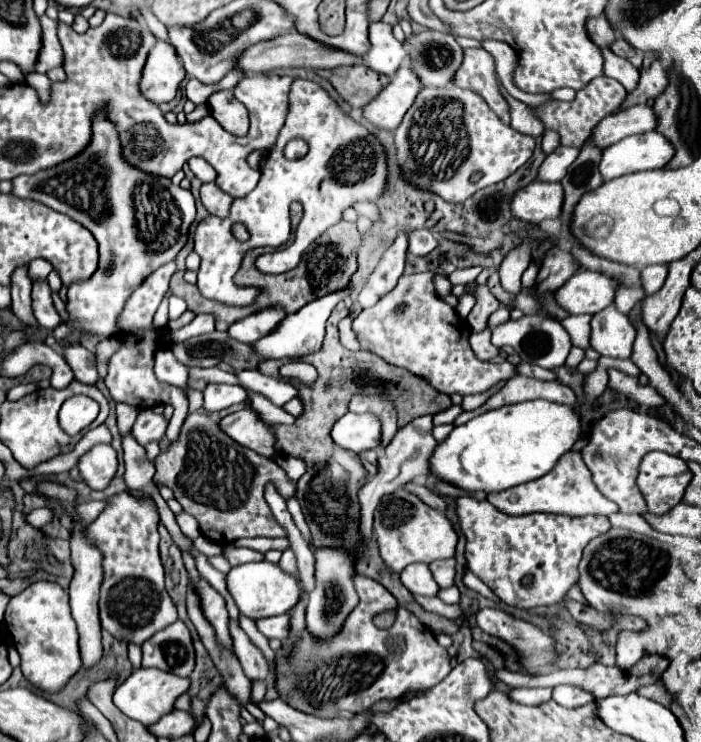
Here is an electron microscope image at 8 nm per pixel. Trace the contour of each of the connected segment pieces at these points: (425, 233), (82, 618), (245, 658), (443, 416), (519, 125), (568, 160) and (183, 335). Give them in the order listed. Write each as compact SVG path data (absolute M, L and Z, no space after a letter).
M415 229L407 237L409 237L409 253L413 255L427 255L437 247L437 239L429 229Z
M73 523L73 533L71 533L71 565L75 569L71 585L69 585L69 599L71 599L71 613L77 623L79 631L79 651L81 651L81 661L83 669L95 667L101 657L103 657L103 645L101 645L102 627L99 625L99 585L101 585L101 551L93 549L89 541L83 537L83 527Z
M231 623L231 637L233 637L233 649L235 649L235 655L247 675L247 679L251 683L255 681L265 681L267 679L267 661L265 657L261 655L261 651L249 641L249 637L245 635L245 631L237 625L237 623Z
M451 405L449 409L445 409L445 411L441 411L441 413L435 413L433 421L435 421L435 425L441 425L441 423L453 423L461 411L463 411L461 405Z
M503 89L503 95L507 97L507 101L511 105L511 127L515 131L519 131L519 133L525 133L525 135L531 135L531 137L539 139L543 135L545 127L539 121L535 121L535 117L531 117L527 105L523 105L517 99L513 99L505 89Z
M557 147L541 163L537 179L539 181L549 181L549 183L559 183L561 177L567 173L569 165L575 161L577 155L579 155L579 149L575 149L575 147Z
M197 315L189 325L185 325L183 329L173 331L173 335L171 335L171 343L187 341L189 337L203 335L203 333L211 333L213 329L215 329L215 321L213 321L211 315Z

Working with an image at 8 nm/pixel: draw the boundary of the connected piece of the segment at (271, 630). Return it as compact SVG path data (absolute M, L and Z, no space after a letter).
M277 615L277 617L265 617L255 621L257 629L267 637L267 639L285 639L285 633L289 631L289 615Z

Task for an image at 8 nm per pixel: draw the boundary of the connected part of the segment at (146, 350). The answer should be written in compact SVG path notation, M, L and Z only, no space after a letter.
M151 329L149 333L137 333L137 337L125 337L125 335L119 337L123 341L123 347L109 359L108 375L105 377L104 383L115 401L123 401L133 407L141 405L143 409L147 409L147 407L155 407L161 403L171 403L175 407L175 413L169 422L166 436L171 443L175 443L179 439L181 427L187 419L187 395L185 395L185 391L177 389L173 385L161 383L153 373L153 355L157 351L159 337L161 337L161 333L157 329Z

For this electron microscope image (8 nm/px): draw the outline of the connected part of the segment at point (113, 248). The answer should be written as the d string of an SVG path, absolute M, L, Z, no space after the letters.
M99 111L99 113L95 115L95 121L93 121L93 137L91 137L89 147L87 147L83 153L79 153L77 157L73 157L73 159L69 159L69 161L65 161L65 163L53 167L53 169L45 169L45 171L35 173L35 175L19 175L19 177L15 177L11 183L13 183L13 191L11 191L11 193L13 193L15 197L21 197L21 199L33 199L33 201L39 201L39 203L43 203L43 205L47 205L47 207L51 207L51 209L55 209L55 211L59 211L59 213L69 215L73 221L77 221L77 223L81 223L83 227L87 227L87 229L93 233L93 237L97 239L97 243L99 243L99 269L97 269L97 273L95 273L89 281L85 281L85 283L71 285L71 287L69 287L69 295L67 295L67 311L69 311L69 315L73 317L73 323L71 323L71 325L73 325L73 327L83 327L83 329L87 329L87 331L95 331L95 333L101 335L101 337L97 337L97 339L79 339L81 345L87 347L89 351L95 351L95 345L97 345L99 339L121 335L121 333L117 333L115 319L117 319L117 313L121 313L121 309L123 309L123 305L125 305L129 293L133 293L133 289L137 289L137 285L143 281L143 277L147 277L153 269L157 269L159 265L169 263L169 261L173 261L173 259L177 257L177 253L179 253L179 251L183 249L183 245L187 243L187 231L189 231L191 223L195 221L195 199L193 199L191 191L173 185L171 179L165 179L165 177L149 177L147 173L141 173L139 169L133 169L129 163L123 161L121 151L119 151L117 131L115 131L113 123L107 121L105 111Z

